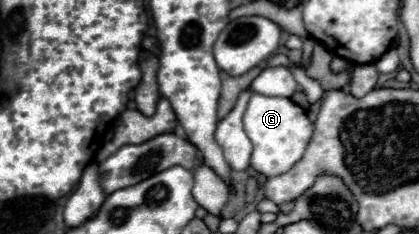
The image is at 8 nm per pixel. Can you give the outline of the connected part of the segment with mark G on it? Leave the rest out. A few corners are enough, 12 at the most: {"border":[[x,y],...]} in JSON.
{"border":[[254,93],[244,131],[266,177],[300,161],[314,125],[288,97]]}

